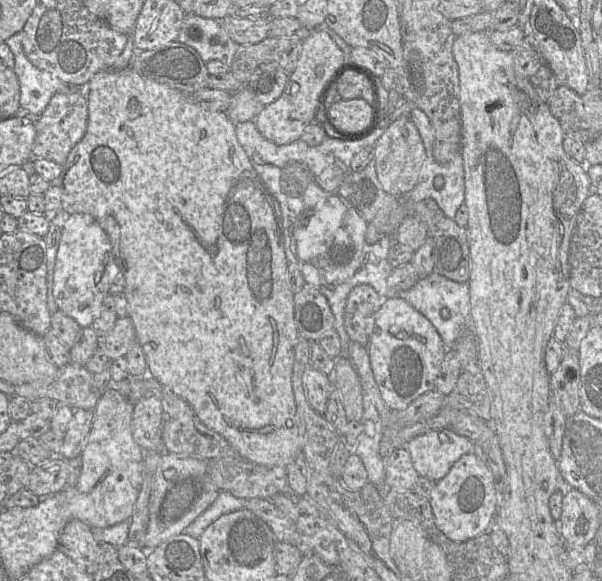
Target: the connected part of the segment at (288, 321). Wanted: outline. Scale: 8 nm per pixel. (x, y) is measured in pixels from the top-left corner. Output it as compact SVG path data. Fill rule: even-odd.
M130 67L119 70L104 70L98 72L90 80L88 85L83 85L81 87L85 88L88 102L88 122L86 132L83 138L70 151L66 163L62 166L60 177L53 183L59 186L61 190L62 210L68 214L90 214L107 233L111 241L115 261L125 278L124 296L128 302L128 317L132 320L136 331L136 342L142 347L146 356L148 376L157 380L177 396L186 400L193 408L195 416L209 429L223 436L238 452L241 458L260 465L286 467L302 450L302 434L292 388L295 343L296 338L298 337L294 322L294 293L287 285L288 260L286 258L286 249L284 247L284 229L281 218L281 210L277 200L267 189L251 164L249 157L237 139L236 124L229 118L226 112L210 111L205 109L190 98L191 94L185 94L179 90L169 87L166 84L144 78Z

